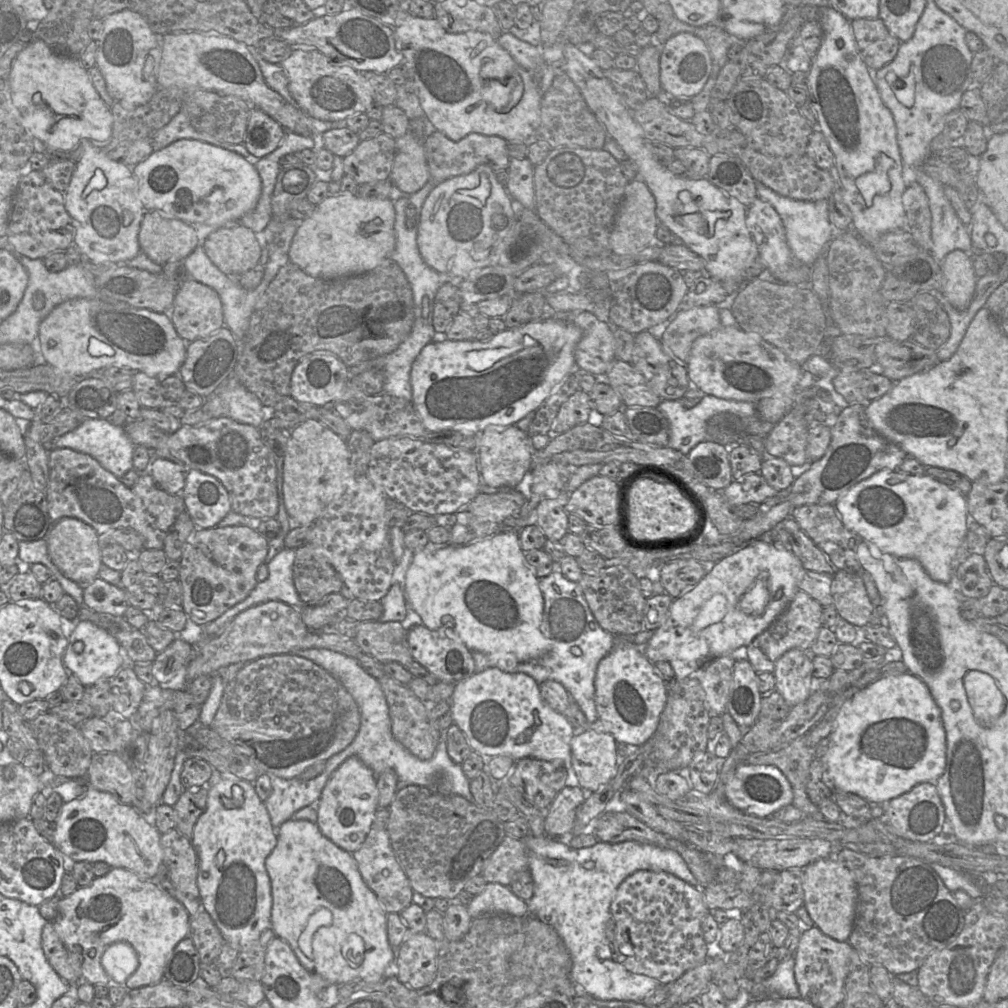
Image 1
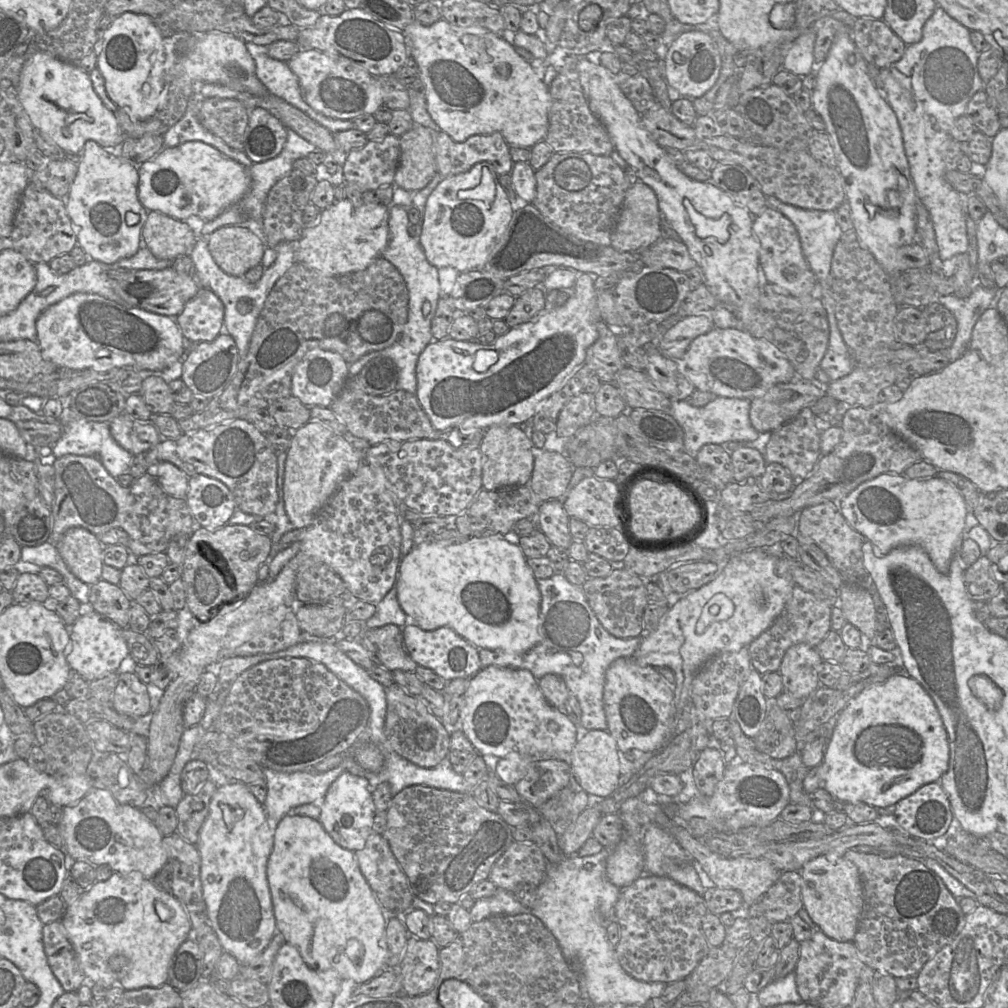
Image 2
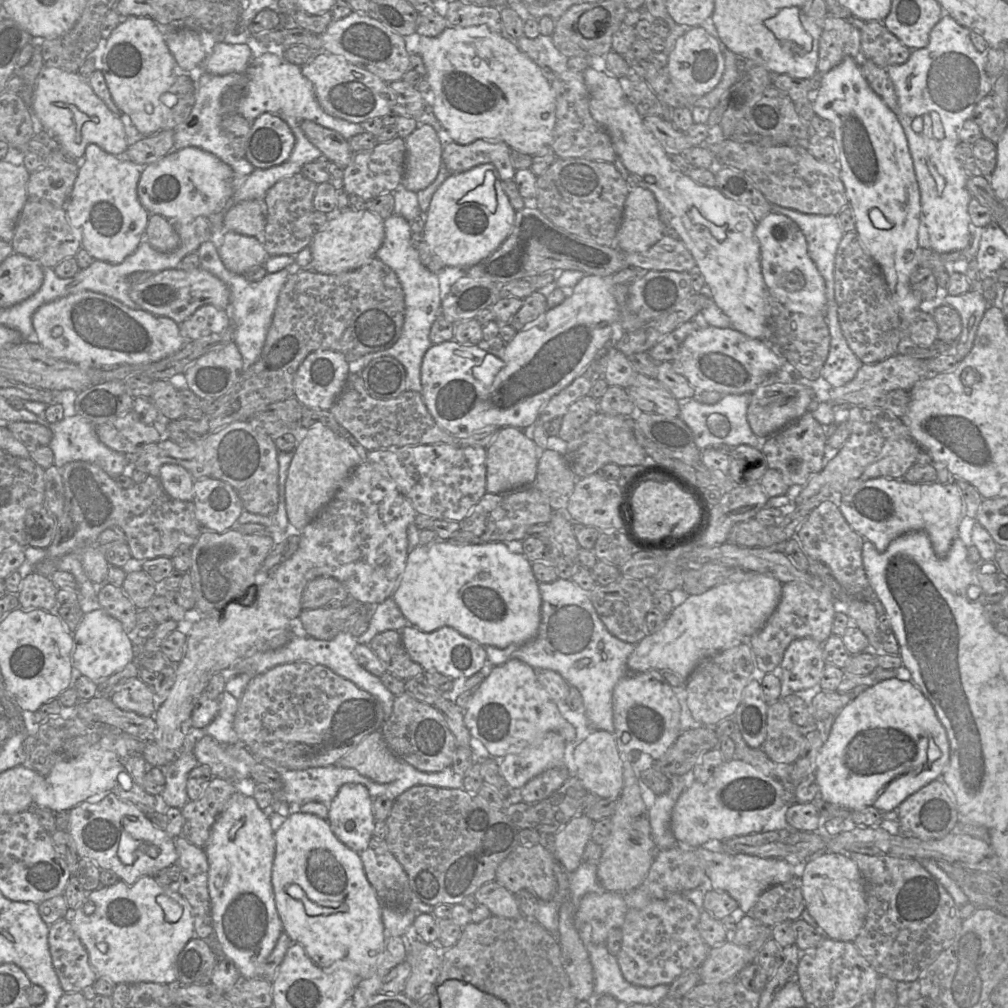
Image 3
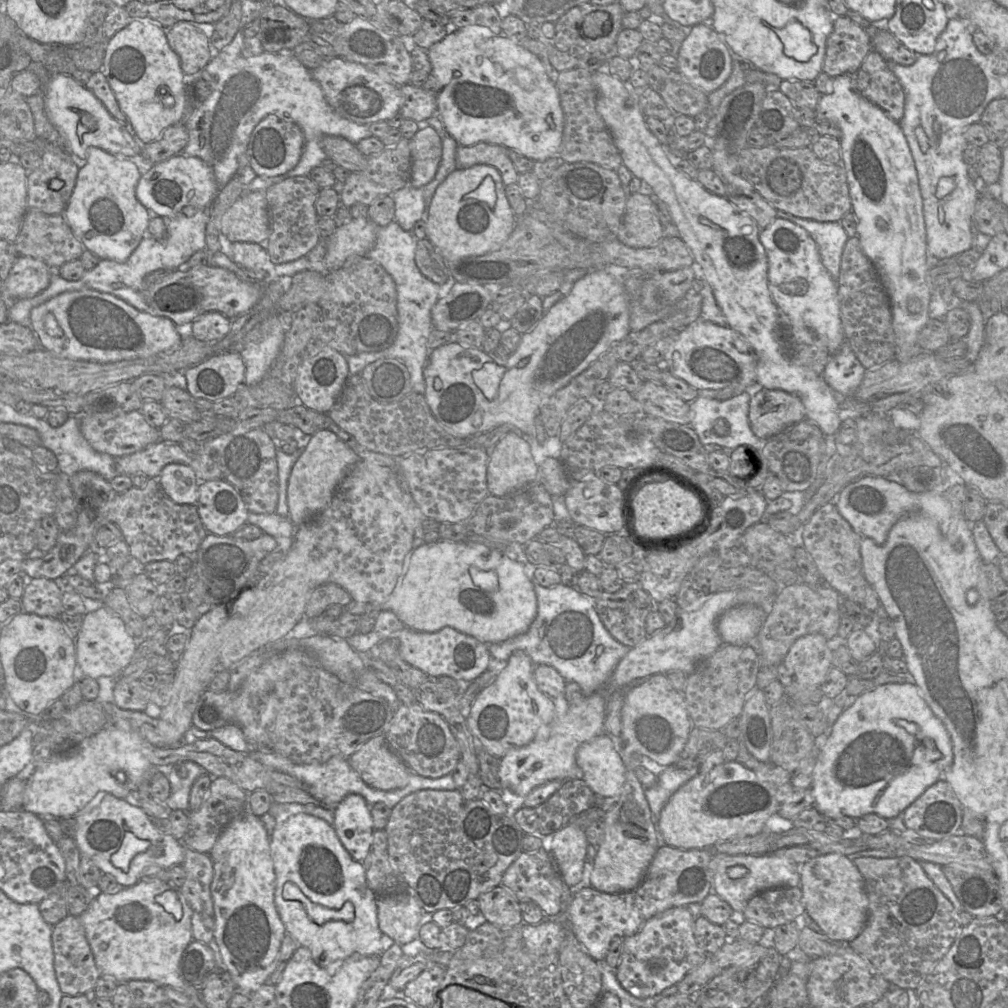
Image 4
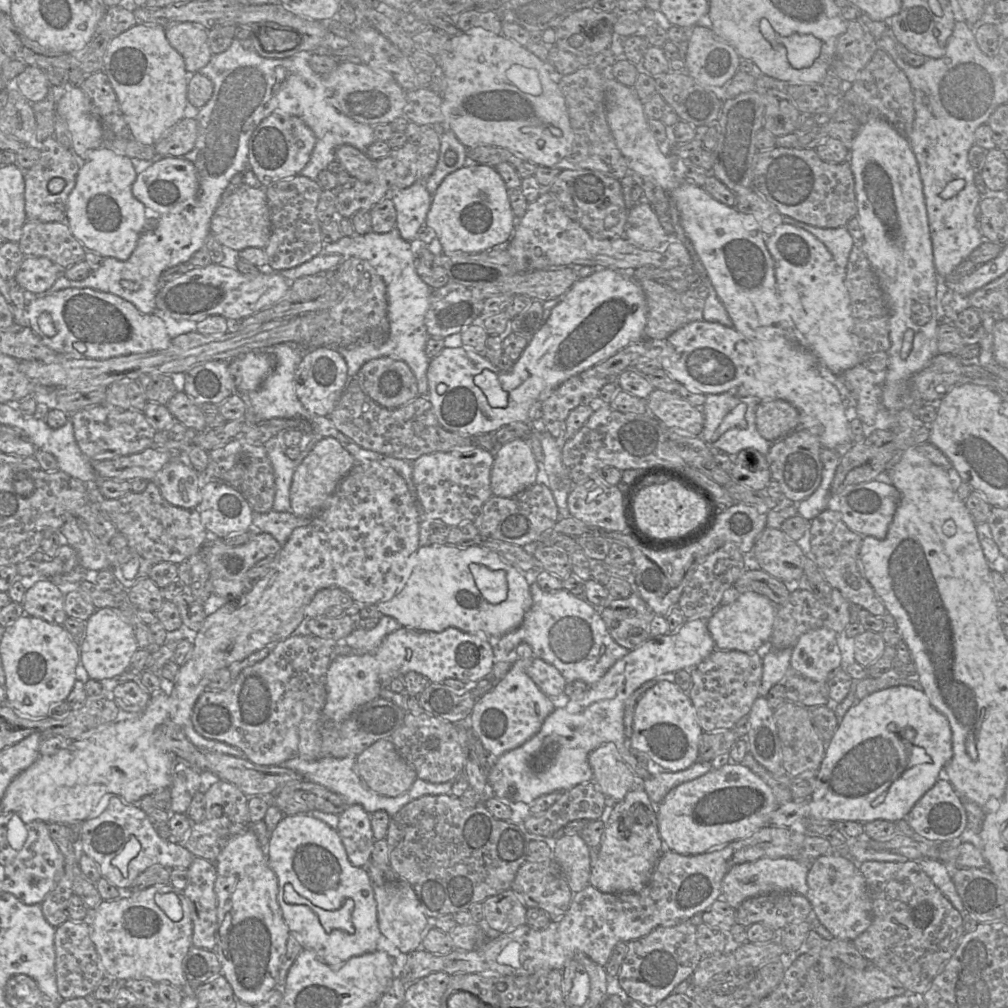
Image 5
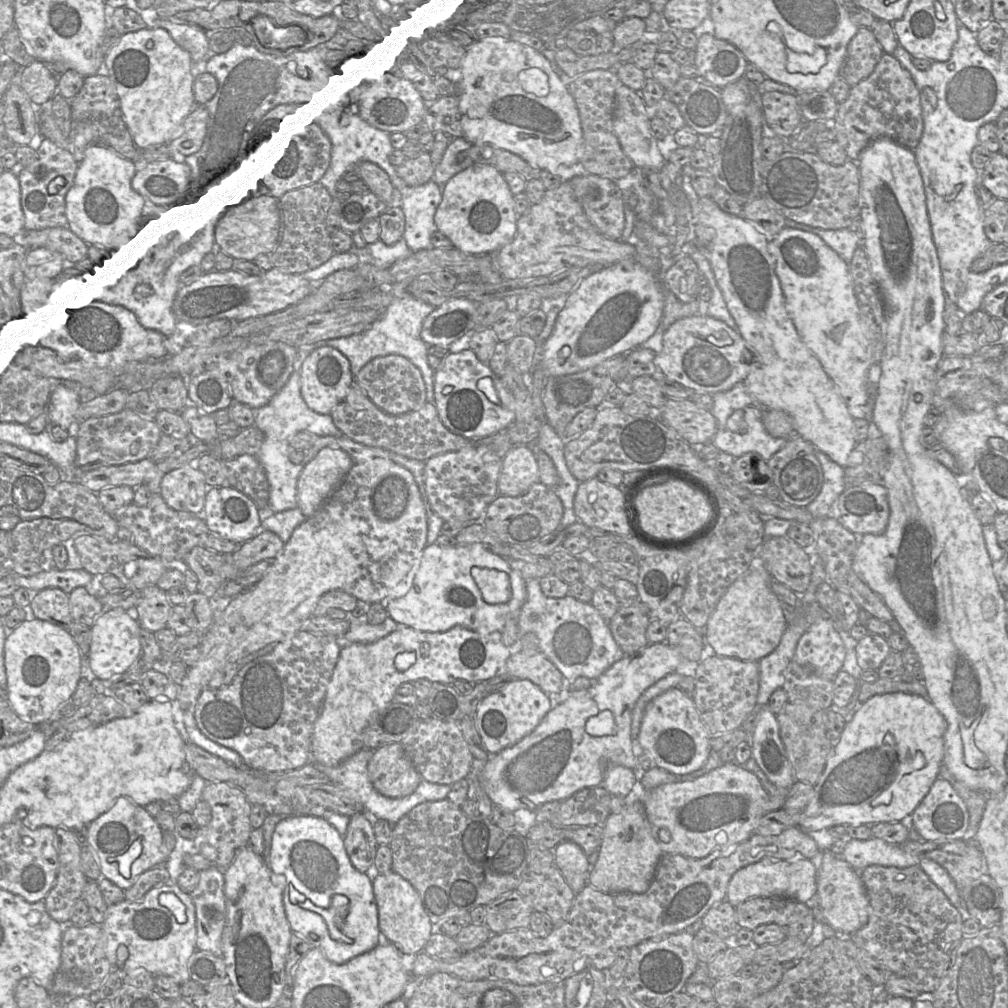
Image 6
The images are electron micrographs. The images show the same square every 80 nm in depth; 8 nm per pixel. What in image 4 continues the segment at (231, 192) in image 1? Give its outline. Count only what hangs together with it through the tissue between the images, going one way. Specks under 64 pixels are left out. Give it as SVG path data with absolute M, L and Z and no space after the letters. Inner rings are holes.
M177 154L153 167L139 179L136 198L152 216L176 217L186 206L210 209L219 192L212 168L198 157Z

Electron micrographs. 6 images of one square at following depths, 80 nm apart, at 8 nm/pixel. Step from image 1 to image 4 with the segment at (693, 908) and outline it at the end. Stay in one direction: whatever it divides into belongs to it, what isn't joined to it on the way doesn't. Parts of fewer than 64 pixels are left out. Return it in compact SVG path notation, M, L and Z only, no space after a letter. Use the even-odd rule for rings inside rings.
M671 908L649 919L636 934L624 937L624 948L616 969L617 979L631 995L649 998L677 985L707 956L696 942L695 920L688 908Z

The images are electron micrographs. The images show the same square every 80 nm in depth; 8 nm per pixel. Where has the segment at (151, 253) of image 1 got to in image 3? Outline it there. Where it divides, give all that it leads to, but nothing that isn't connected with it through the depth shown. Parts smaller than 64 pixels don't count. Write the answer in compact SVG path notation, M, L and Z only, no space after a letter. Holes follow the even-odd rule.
M150 214L144 239L160 252L171 252L180 244L174 222L159 214Z

